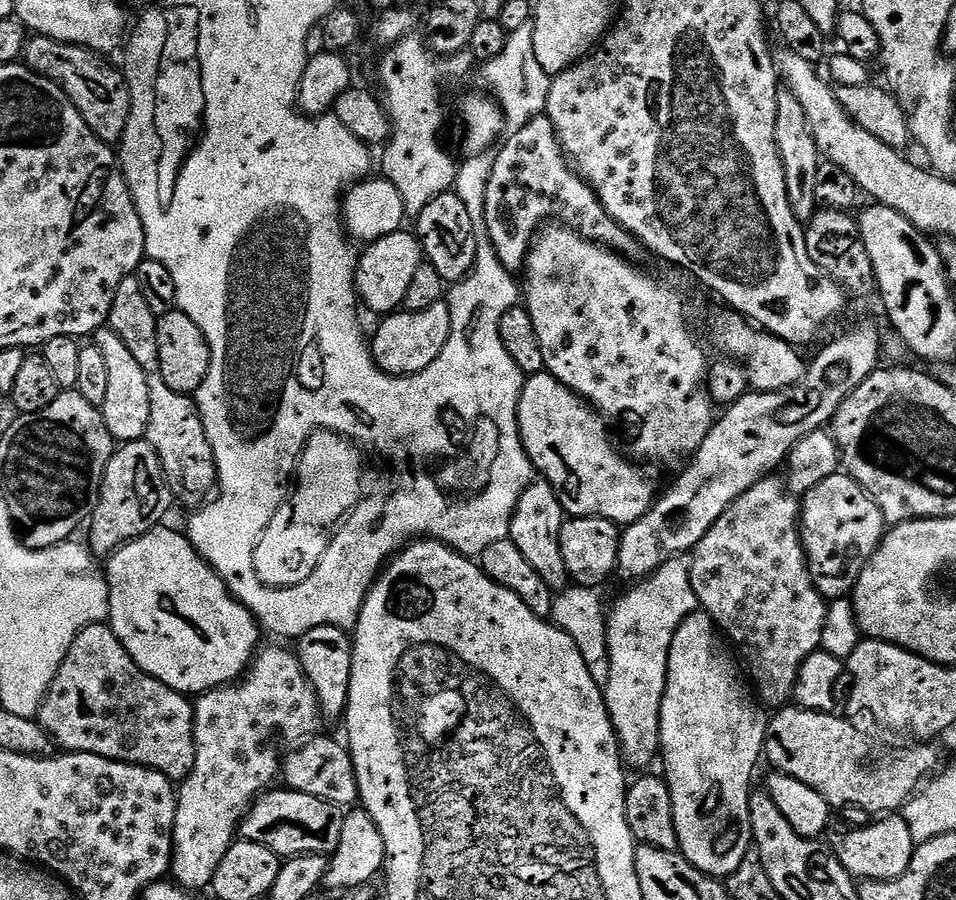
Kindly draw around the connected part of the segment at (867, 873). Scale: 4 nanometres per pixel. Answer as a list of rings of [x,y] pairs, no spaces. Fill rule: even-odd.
[[[888,814],[877,824],[868,824],[865,828],[856,828],[853,832],[844,832],[836,836],[830,843],[831,852],[842,862],[842,866],[857,882],[890,882],[902,878],[906,874],[906,866],[910,866],[912,855],[916,853],[916,839],[910,834],[910,826],[906,826],[903,815]]]

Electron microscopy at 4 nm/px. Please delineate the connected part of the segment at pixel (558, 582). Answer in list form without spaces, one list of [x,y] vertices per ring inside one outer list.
[[[536,478],[522,494],[512,515],[512,525],[508,531],[514,546],[522,550],[522,555],[528,559],[530,566],[534,566],[538,574],[542,574],[542,582],[546,582],[546,586],[550,586],[553,590],[567,589],[570,584],[566,562],[562,562],[562,542],[560,541],[565,519],[564,507],[560,505],[560,499],[556,496],[555,490],[543,478]]]

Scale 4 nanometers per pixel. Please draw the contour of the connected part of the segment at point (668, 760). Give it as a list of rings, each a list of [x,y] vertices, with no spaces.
[[[697,610],[685,618],[670,646],[668,681],[660,715],[662,776],[668,781],[670,798],[674,802],[679,851],[695,868],[717,878],[734,874],[734,870],[749,859],[753,847],[750,826],[750,796],[754,791],[752,771],[764,756],[764,739],[770,719],[769,713],[754,699],[753,689],[740,681],[736,660],[727,647],[725,637],[707,612]]]

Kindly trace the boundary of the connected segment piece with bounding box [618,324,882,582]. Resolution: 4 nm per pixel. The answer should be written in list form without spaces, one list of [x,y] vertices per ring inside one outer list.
[[[860,324],[857,328],[840,336],[837,340],[826,345],[820,353],[805,367],[804,377],[801,378],[799,385],[795,388],[787,388],[786,390],[774,390],[773,392],[753,392],[751,390],[744,393],[742,398],[738,398],[734,403],[727,405],[724,417],[717,419],[713,423],[710,434],[706,436],[702,446],[696,451],[695,456],[691,457],[690,463],[683,469],[684,473],[673,482],[668,488],[668,493],[661,495],[652,508],[642,518],[638,518],[638,522],[627,525],[620,533],[620,549],[618,550],[618,572],[622,577],[632,580],[628,582],[639,582],[647,576],[658,571],[668,560],[683,557],[685,554],[691,553],[693,548],[698,546],[698,542],[702,542],[702,538],[706,538],[706,534],[710,530],[710,526],[714,526],[714,522],[718,522],[718,518],[722,518],[724,511],[731,506],[735,500],[742,498],[742,494],[746,494],[746,490],[753,488],[758,482],[762,482],[766,476],[771,476],[777,471],[779,464],[783,465],[790,453],[792,447],[798,442],[802,442],[802,438],[806,438],[810,434],[821,431],[825,426],[831,425],[832,419],[836,416],[836,411],[842,406],[842,402],[846,402],[846,398],[850,398],[850,394],[854,394],[854,390],[858,390],[858,386],[862,386],[862,382],[866,382],[866,378],[870,378],[870,374],[875,372],[882,364],[882,335],[872,324]]]

